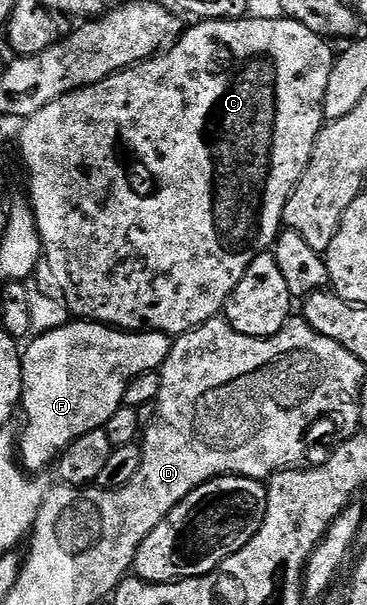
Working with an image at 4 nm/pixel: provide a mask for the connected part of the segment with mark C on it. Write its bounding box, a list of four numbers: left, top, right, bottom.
[18,17,336,337]

